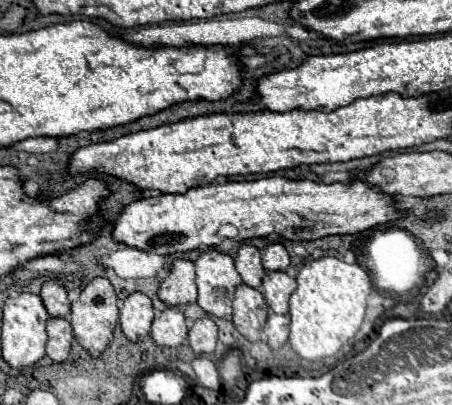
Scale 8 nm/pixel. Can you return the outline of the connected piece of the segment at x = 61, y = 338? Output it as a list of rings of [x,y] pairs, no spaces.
[[[49,318],[47,322],[47,356],[53,362],[65,362],[73,342],[73,330],[69,320],[65,318]]]

